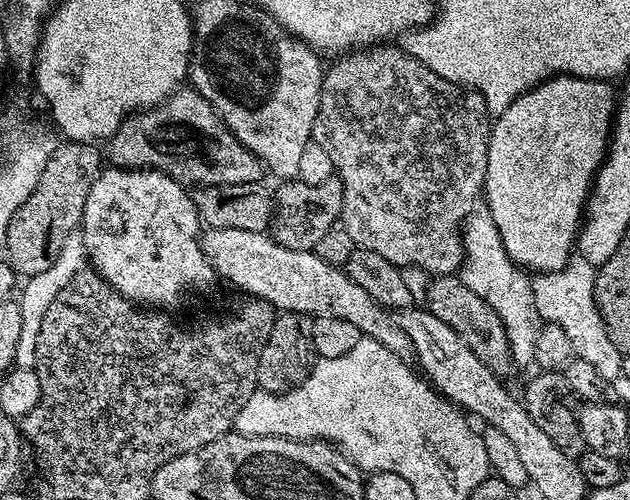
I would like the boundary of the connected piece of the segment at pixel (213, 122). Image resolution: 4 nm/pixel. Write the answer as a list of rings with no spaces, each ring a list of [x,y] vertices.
[[[178,89],[152,110],[129,115],[108,139],[108,161],[122,168],[162,170],[186,188],[258,181],[257,173],[263,170],[261,162],[225,127],[216,105],[199,91],[185,89]]]

